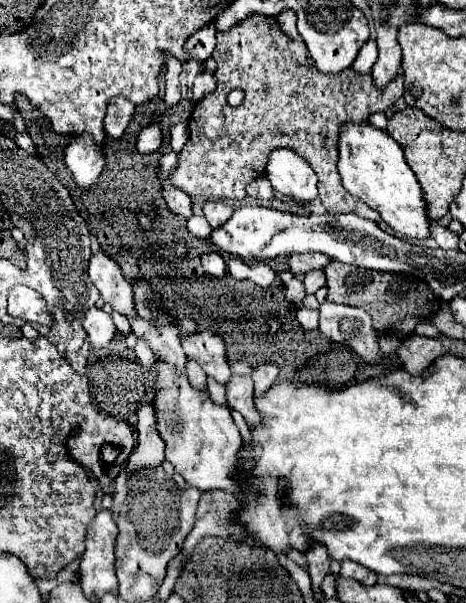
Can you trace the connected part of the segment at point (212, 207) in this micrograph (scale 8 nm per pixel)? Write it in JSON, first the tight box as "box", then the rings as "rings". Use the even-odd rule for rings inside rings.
{"box":[203,199,233,229],"rings":[[[223,199],[207,201],[205,207],[203,207],[203,213],[205,213],[207,221],[211,223],[211,227],[217,229],[219,225],[223,225],[233,215],[233,207],[229,203],[225,203]]]}

